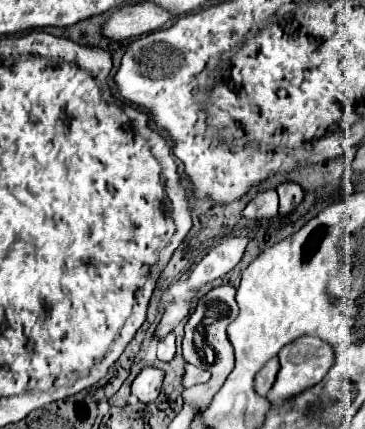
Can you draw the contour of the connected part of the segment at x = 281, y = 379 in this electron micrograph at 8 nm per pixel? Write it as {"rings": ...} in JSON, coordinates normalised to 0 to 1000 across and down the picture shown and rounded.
{"rings":[[[819,786],[814,795],[803,795],[781,814],[770,814],[764,841],[770,841],[770,860],[764,860],[759,888],[742,902],[742,911],[732,916],[732,935],[748,944],[770,944],[775,935],[792,935],[797,925],[868,897],[912,851],[912,814],[901,814],[901,804],[890,804],[890,795],[879,795],[868,786]]]}

